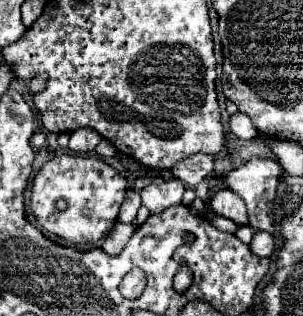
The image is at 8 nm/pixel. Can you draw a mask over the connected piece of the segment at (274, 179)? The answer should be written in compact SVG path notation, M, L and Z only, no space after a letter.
M252 158L240 168L224 174L226 186L240 194L246 202L250 224L272 234L276 232L272 226L272 202L276 198L276 188L282 172L284 170L280 162L276 160Z

